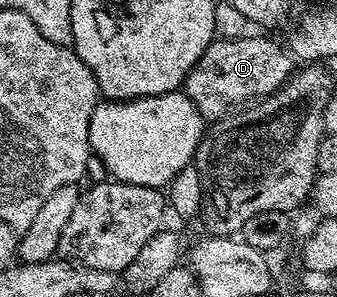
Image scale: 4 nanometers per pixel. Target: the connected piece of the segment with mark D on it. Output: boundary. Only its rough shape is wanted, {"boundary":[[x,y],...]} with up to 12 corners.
{"boundary":[[272,38],[213,40],[182,87],[216,120],[297,69]]}

